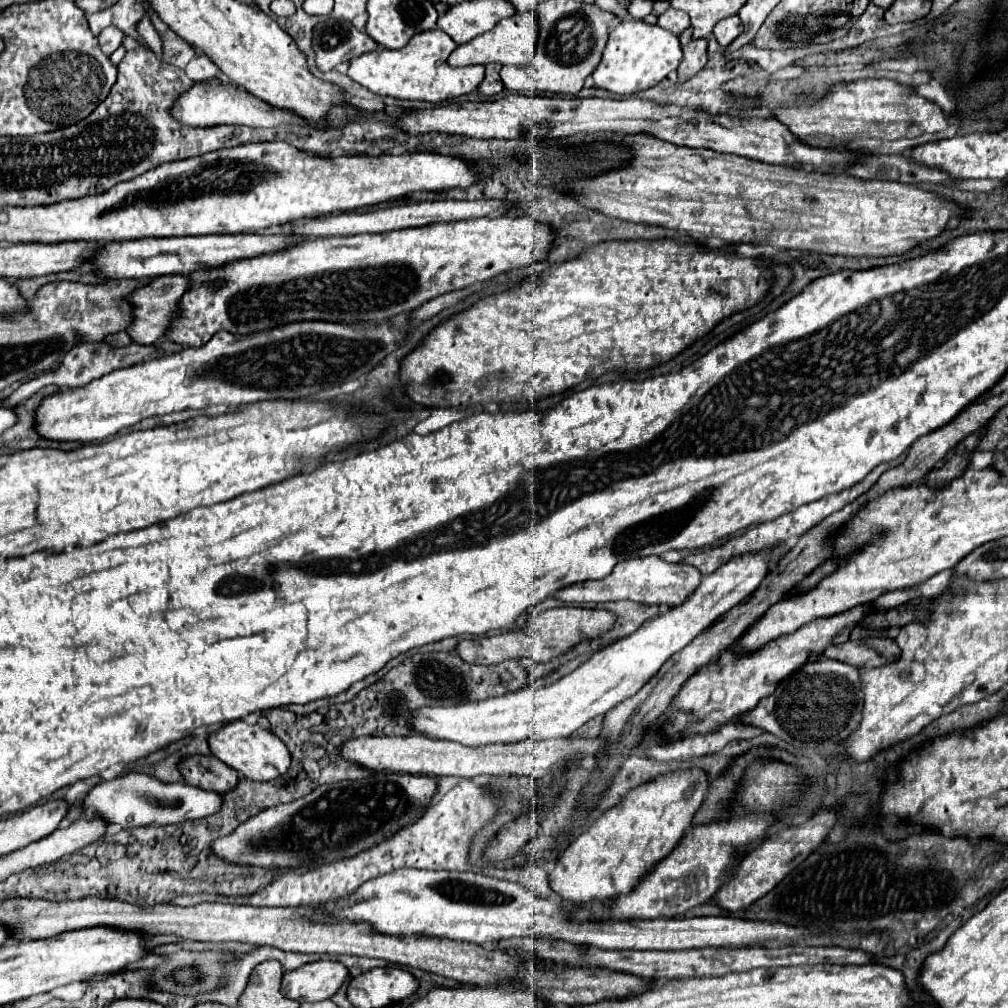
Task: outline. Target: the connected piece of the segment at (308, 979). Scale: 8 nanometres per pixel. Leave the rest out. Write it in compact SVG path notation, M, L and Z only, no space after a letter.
M337 961L305 963L287 971L281 981L281 993L299 1003L329 999L345 981L347 969Z

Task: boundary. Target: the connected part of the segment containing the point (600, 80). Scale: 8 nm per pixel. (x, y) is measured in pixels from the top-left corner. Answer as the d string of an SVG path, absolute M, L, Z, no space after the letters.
M621 21L611 33L607 47L603 51L603 59L599 67L593 71L595 87L607 89L617 95L631 95L639 93L643 89L649 89L657 85L661 79L665 79L671 71L679 67L683 53L679 45L679 37L669 33L667 29L661 29L659 25L649 25L645 21Z

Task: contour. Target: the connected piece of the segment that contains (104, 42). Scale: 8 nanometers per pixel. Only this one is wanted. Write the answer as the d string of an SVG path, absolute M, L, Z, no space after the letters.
M107 27L99 33L99 45L101 45L101 51L105 55L111 55L117 47L121 47L121 41L123 41L123 33L117 29L117 27Z

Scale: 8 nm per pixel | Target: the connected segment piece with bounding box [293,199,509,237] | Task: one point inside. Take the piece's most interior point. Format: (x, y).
(419, 214)

